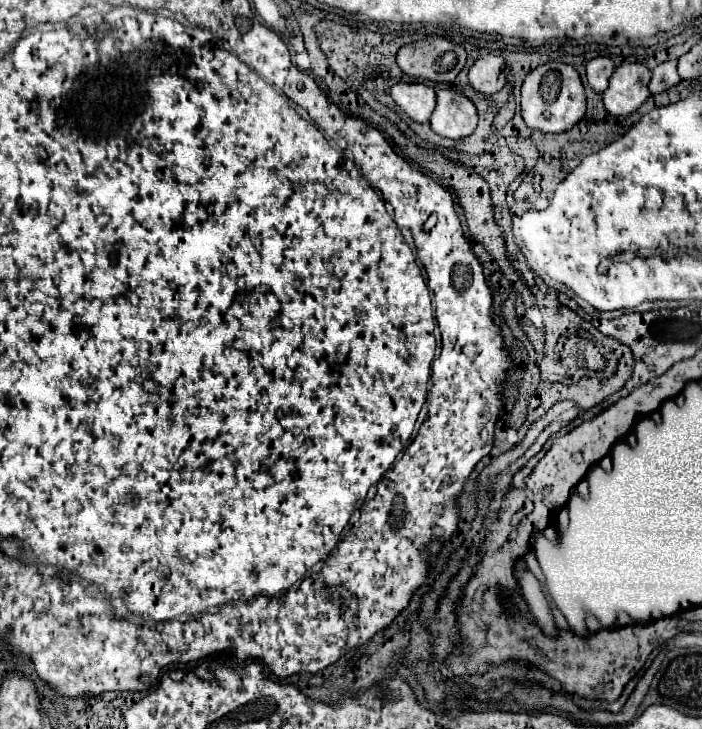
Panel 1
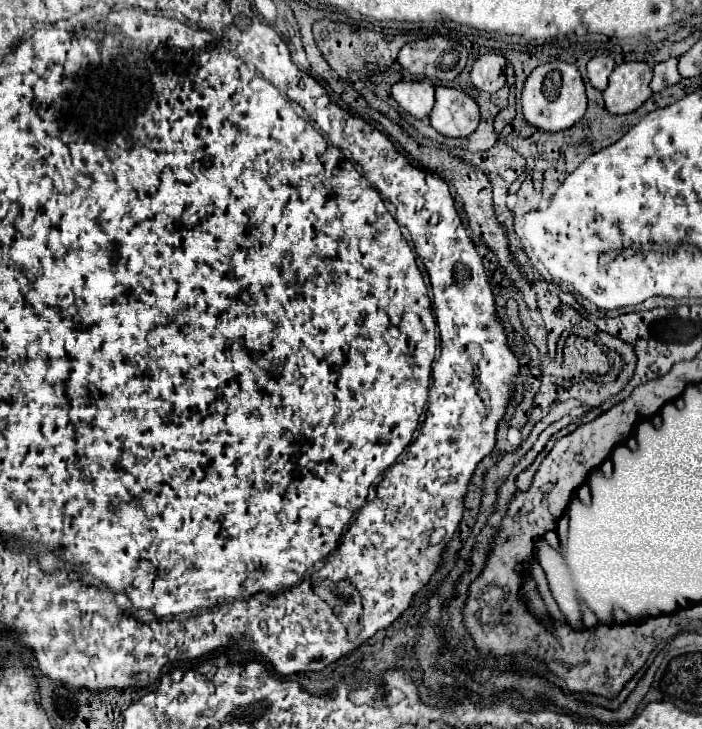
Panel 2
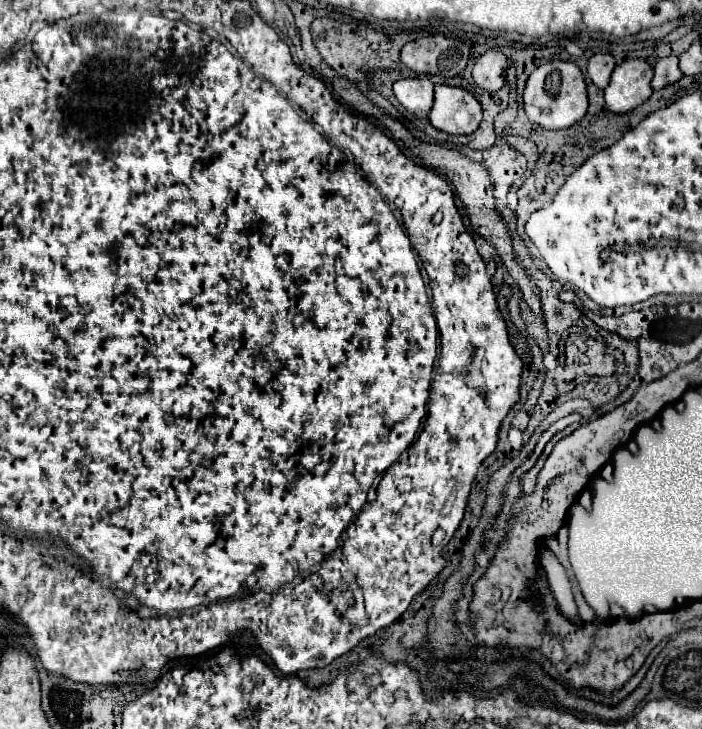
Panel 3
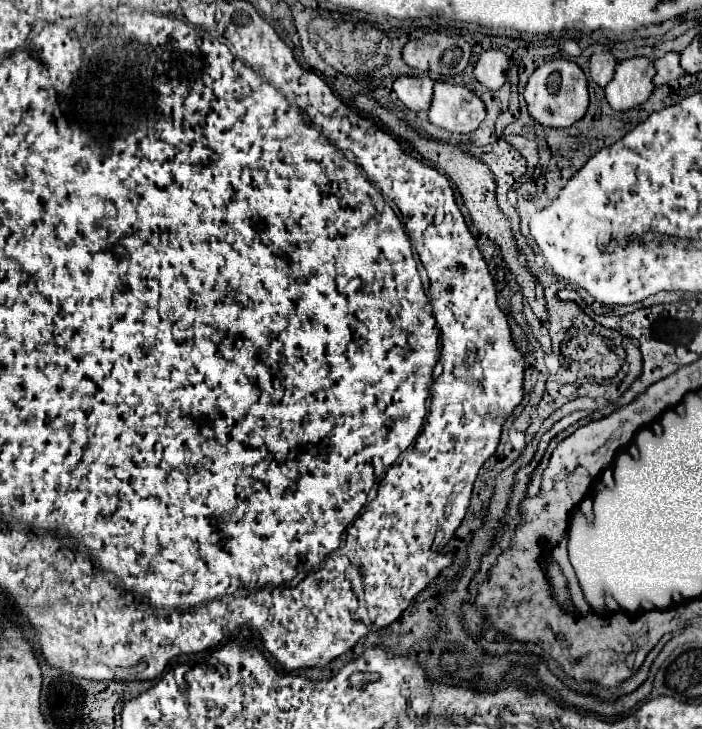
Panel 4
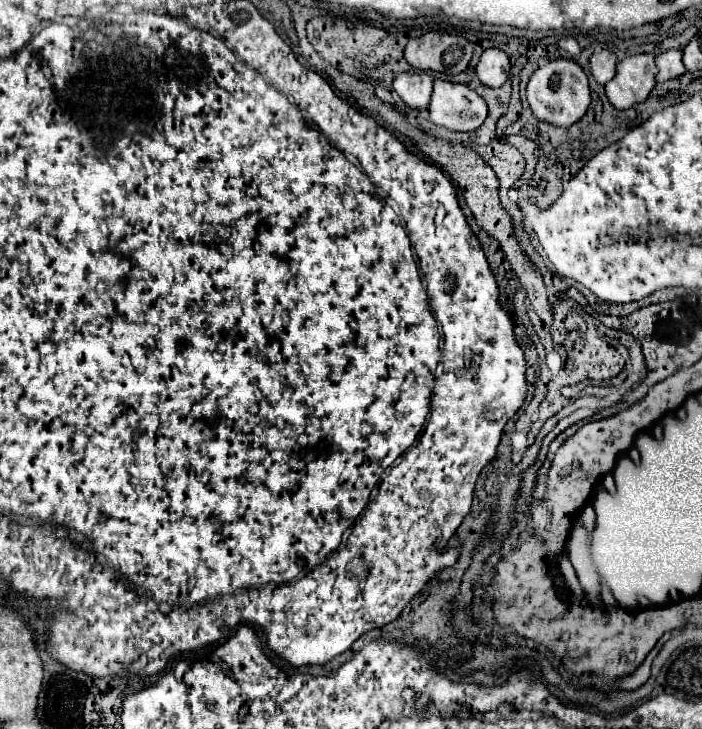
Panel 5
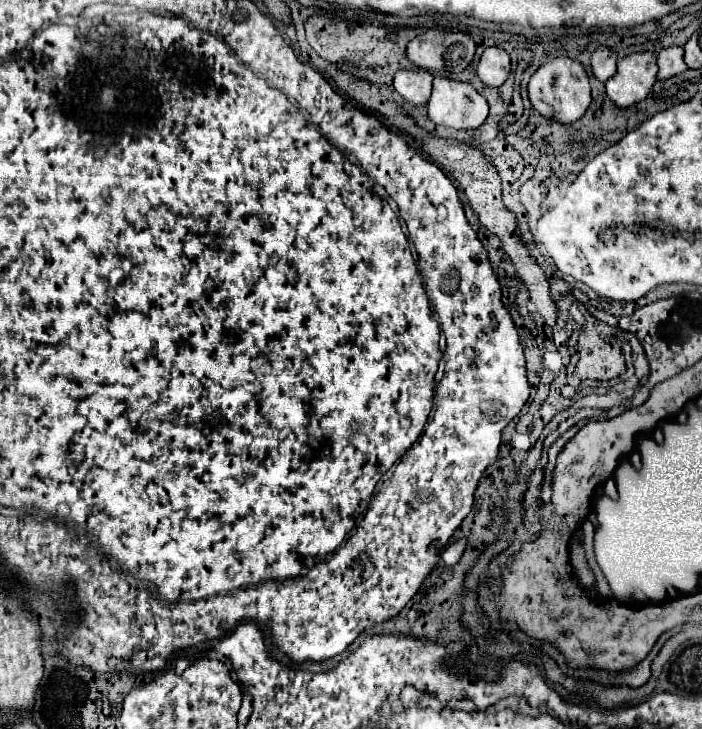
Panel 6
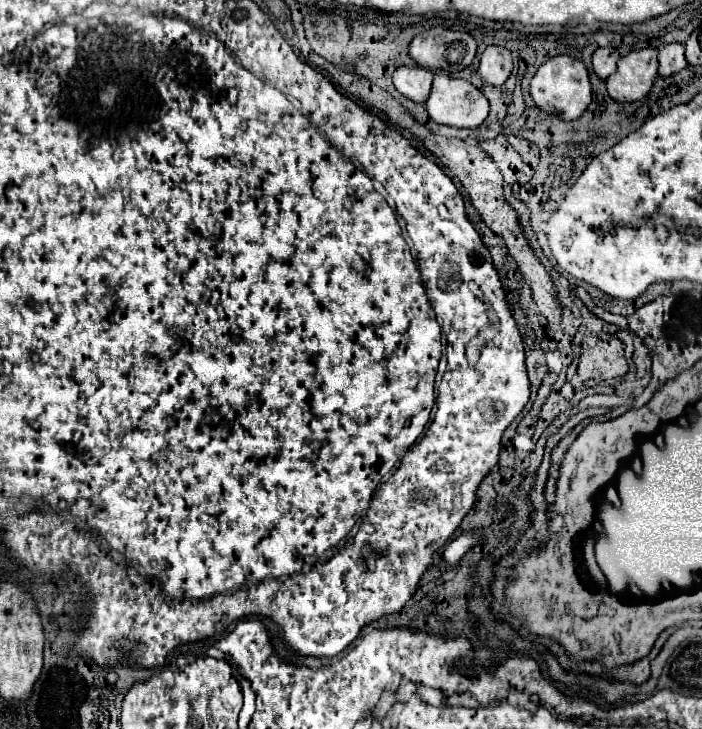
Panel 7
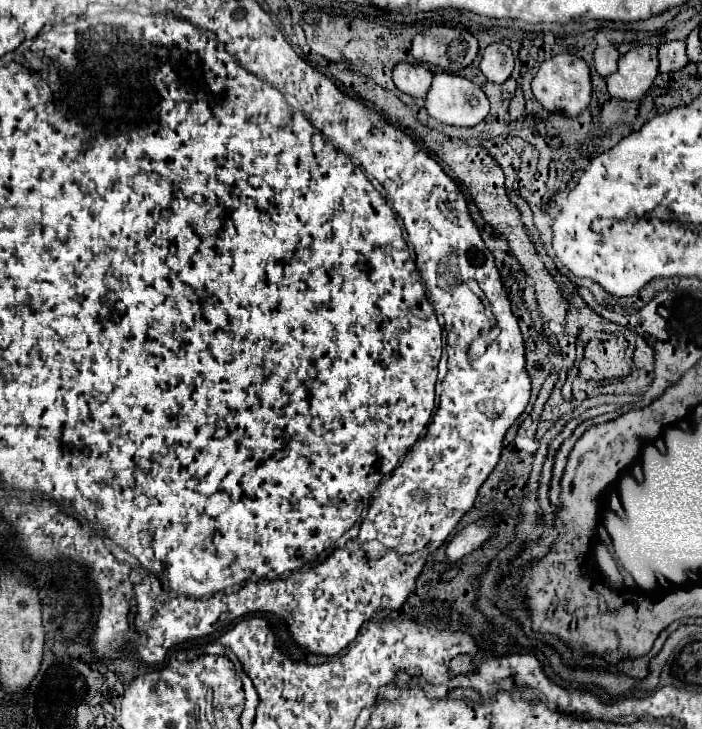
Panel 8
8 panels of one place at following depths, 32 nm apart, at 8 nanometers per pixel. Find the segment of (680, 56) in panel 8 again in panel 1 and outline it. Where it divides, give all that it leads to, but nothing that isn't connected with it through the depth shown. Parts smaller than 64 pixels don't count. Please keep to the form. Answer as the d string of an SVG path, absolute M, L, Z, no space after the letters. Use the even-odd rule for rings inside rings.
M668 60L654 68L652 80L650 80L650 92L660 94L660 92L676 86L678 82L680 82L680 76L676 72L676 60Z

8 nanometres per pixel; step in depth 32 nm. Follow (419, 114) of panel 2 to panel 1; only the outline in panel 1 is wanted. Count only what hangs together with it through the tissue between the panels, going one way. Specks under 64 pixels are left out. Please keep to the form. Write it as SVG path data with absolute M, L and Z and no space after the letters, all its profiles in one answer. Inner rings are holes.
M396 84L392 98L402 112L420 124L430 122L432 110L436 108L436 92L424 84Z

